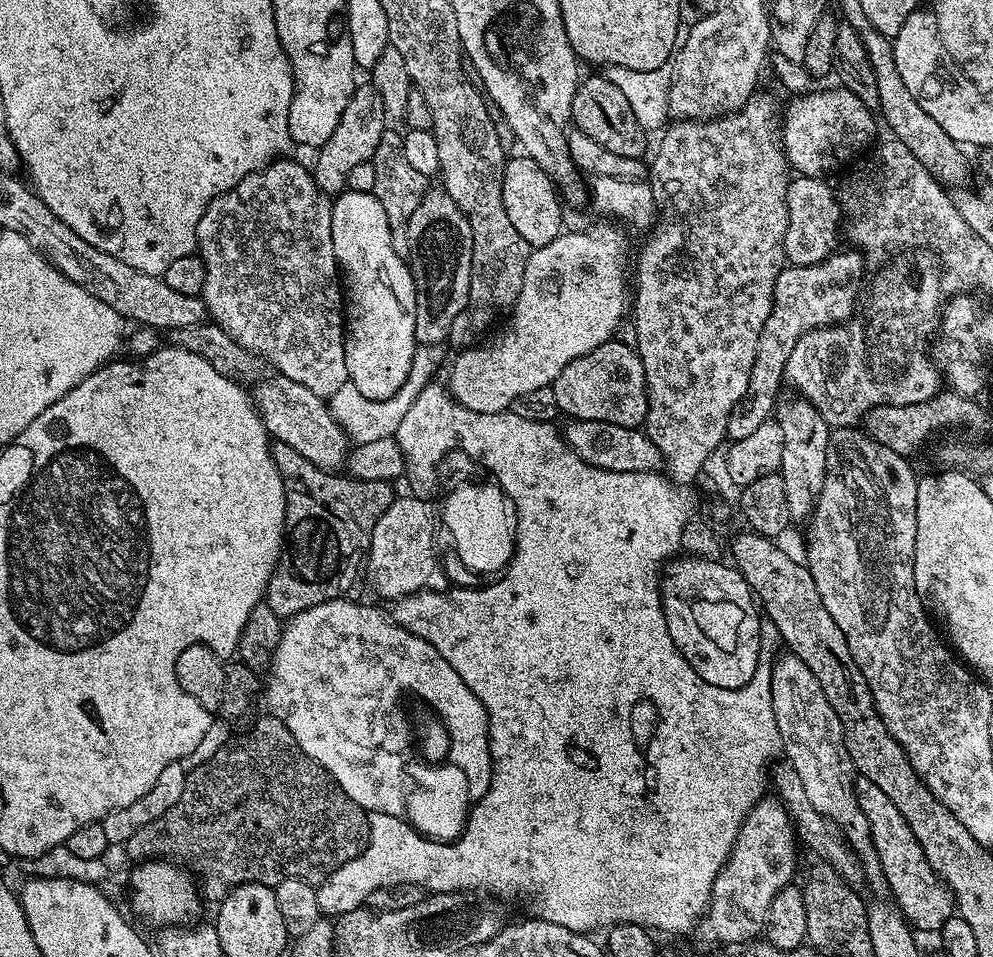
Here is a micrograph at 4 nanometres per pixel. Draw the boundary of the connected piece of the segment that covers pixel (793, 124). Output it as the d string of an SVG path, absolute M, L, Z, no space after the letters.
M846 87L816 91L809 90L803 96L789 99L788 109L782 112L780 142L793 173L824 178L829 175L827 172L836 172L844 167L847 169L857 157L869 151L873 143L871 140L876 136L877 117L873 109L867 108Z

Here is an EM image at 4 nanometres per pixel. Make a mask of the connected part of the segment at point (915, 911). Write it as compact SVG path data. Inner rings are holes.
M860 778L856 781L856 797L858 806L862 806L866 814L872 844L876 847L876 857L880 860L880 872L896 899L895 907L913 929L921 928L924 932L939 933L942 925L954 914L952 891L931 868L914 831L885 791L880 790L874 782Z

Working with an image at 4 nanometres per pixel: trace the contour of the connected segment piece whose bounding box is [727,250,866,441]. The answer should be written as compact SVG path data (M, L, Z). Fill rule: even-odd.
M856 250L840 251L833 251L822 262L810 266L785 266L778 274L770 318L766 318L766 326L762 326L762 334L758 338L758 354L750 374L750 386L730 414L727 434L729 441L746 438L746 434L758 430L762 422L773 419L781 395L780 384L784 380L786 362L790 358L790 350L798 346L798 338L815 328L845 323L857 311L862 285L866 280L864 257Z

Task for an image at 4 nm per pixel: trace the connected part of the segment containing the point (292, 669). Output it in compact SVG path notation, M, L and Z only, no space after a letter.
M341 598L310 606L291 617L281 627L280 640L272 651L262 700L267 711L278 717L286 730L290 730L294 742L298 742L303 752L325 768L336 779L340 789L358 802L365 812L403 817L408 751L414 748L414 728L408 725L408 716L400 705L407 692L421 696L437 712L433 713L448 729L451 740L450 763L466 774L472 798L484 796L492 777L486 708L478 702L474 690L462 682L458 670L454 670L454 666L450 666L450 662L446 662L446 658L442 658L430 642L398 626L387 611L379 612L368 604L355 604L352 598Z

